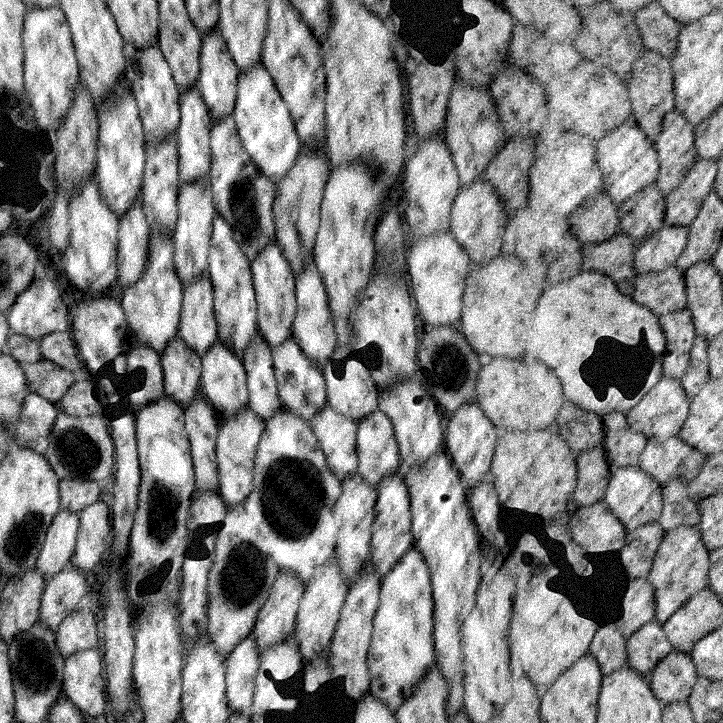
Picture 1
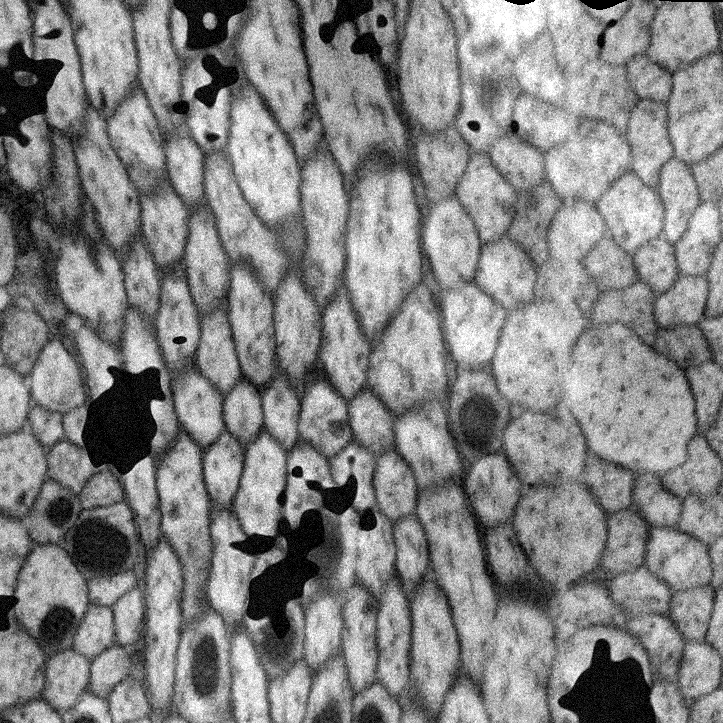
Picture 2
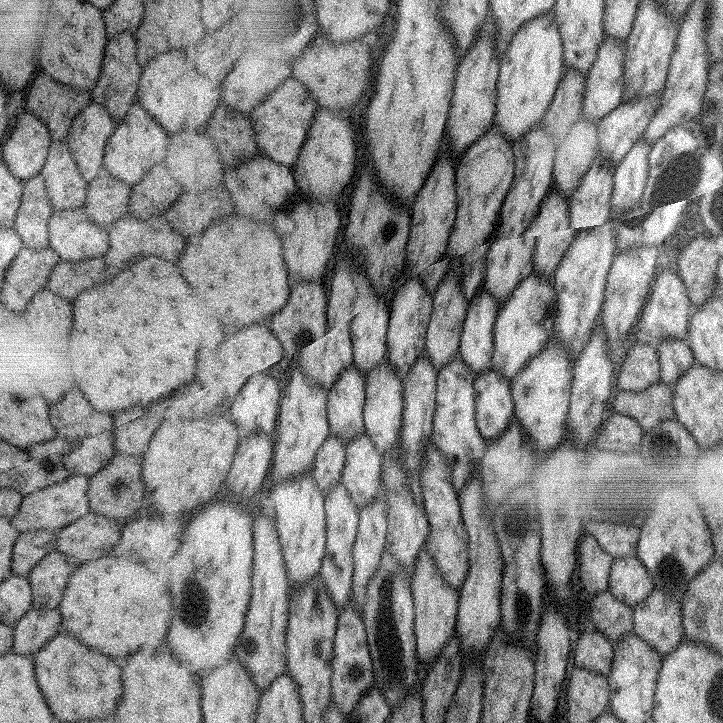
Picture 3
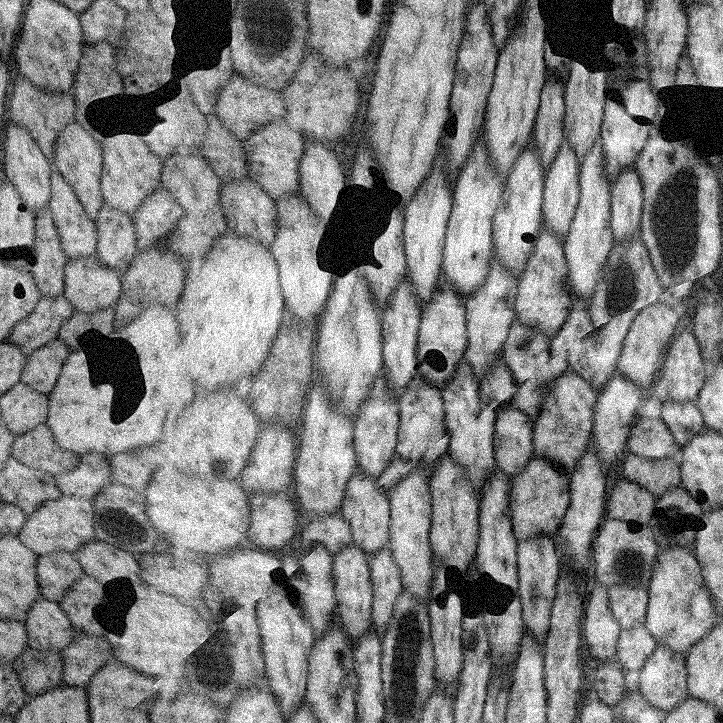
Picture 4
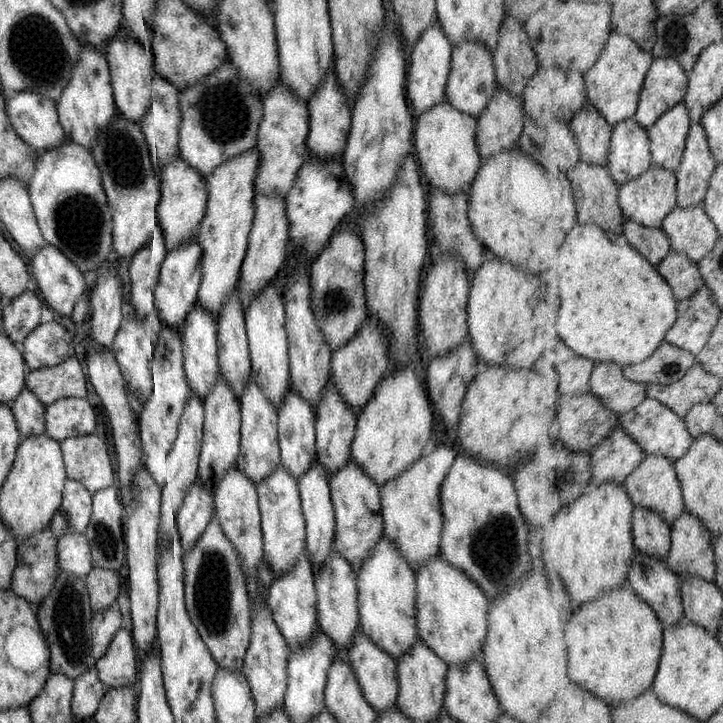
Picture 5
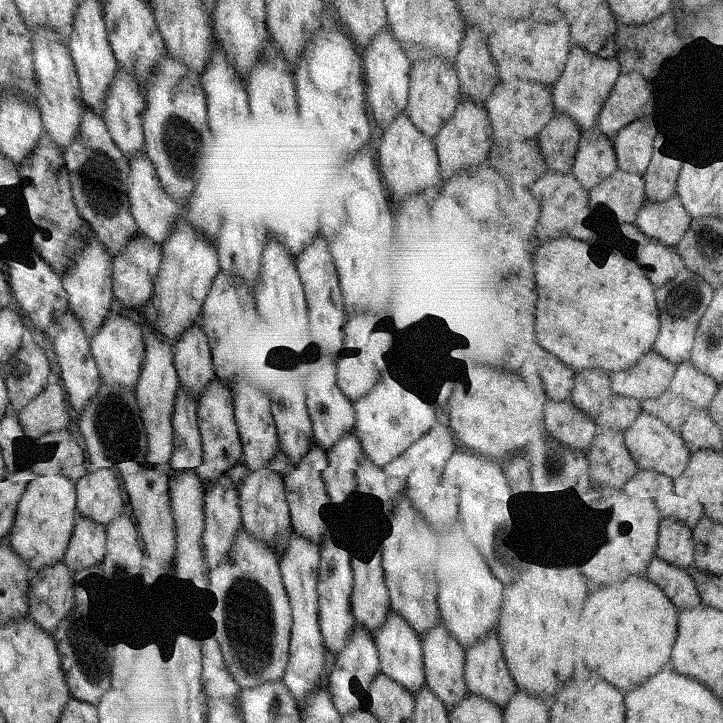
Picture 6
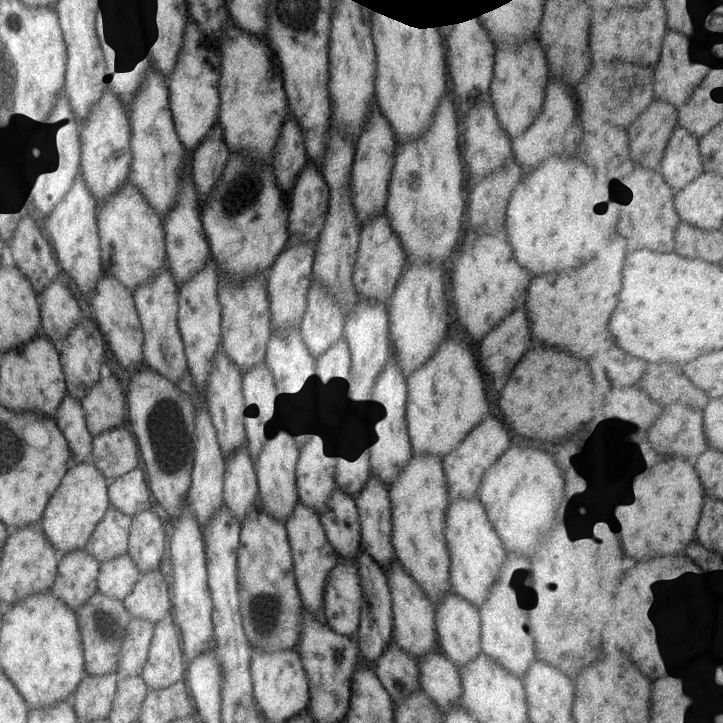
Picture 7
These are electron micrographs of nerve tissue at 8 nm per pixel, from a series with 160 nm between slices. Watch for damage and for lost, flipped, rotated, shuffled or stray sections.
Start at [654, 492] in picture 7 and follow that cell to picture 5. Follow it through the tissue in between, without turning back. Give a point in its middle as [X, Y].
[592, 545]

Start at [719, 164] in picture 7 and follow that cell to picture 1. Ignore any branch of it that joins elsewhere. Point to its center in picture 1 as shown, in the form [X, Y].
[684, 206]

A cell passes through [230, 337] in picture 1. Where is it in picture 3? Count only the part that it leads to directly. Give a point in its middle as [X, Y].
[535, 151]

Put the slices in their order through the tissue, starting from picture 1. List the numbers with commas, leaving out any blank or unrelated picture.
1, 2, 3, 4, 5, 6, 7

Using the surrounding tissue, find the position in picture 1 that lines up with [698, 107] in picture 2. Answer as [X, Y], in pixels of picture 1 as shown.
[701, 47]

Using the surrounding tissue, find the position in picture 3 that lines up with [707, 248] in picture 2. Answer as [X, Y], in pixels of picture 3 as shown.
[45, 195]

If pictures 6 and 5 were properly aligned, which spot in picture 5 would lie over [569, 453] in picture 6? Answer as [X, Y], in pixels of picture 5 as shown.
[574, 429]

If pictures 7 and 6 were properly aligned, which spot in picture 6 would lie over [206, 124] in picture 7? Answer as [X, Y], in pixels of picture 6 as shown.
[129, 117]

